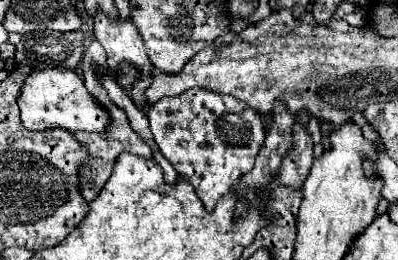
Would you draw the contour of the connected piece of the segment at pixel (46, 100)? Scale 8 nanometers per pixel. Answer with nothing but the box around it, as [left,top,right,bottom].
[17,68,111,132]

